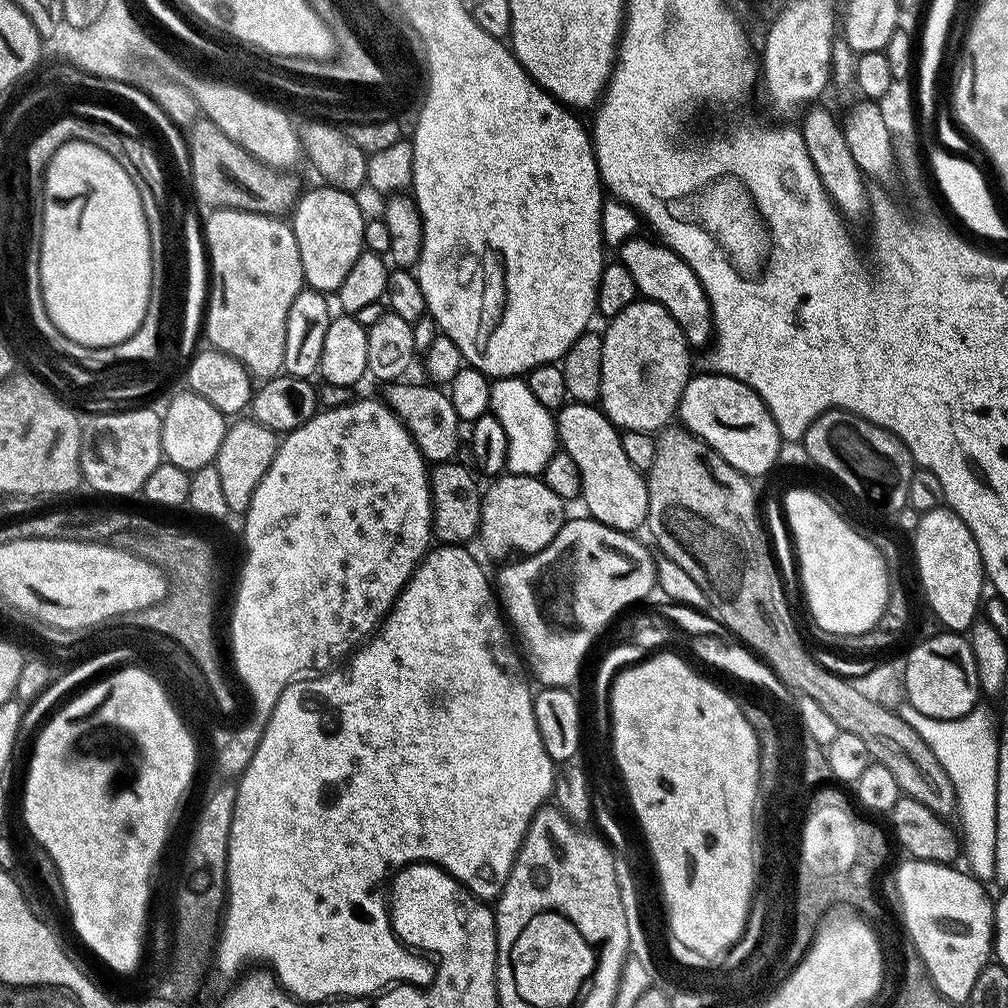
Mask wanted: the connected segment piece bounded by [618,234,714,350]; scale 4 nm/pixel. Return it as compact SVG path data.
M635 234L619 246L619 263L630 270L630 278L634 278L637 293L645 300L653 300L664 306L677 320L691 347L698 350L714 336L712 307L708 305L706 290L702 282L698 282L698 274L690 270L688 263L674 249L655 239L647 240L642 235Z

